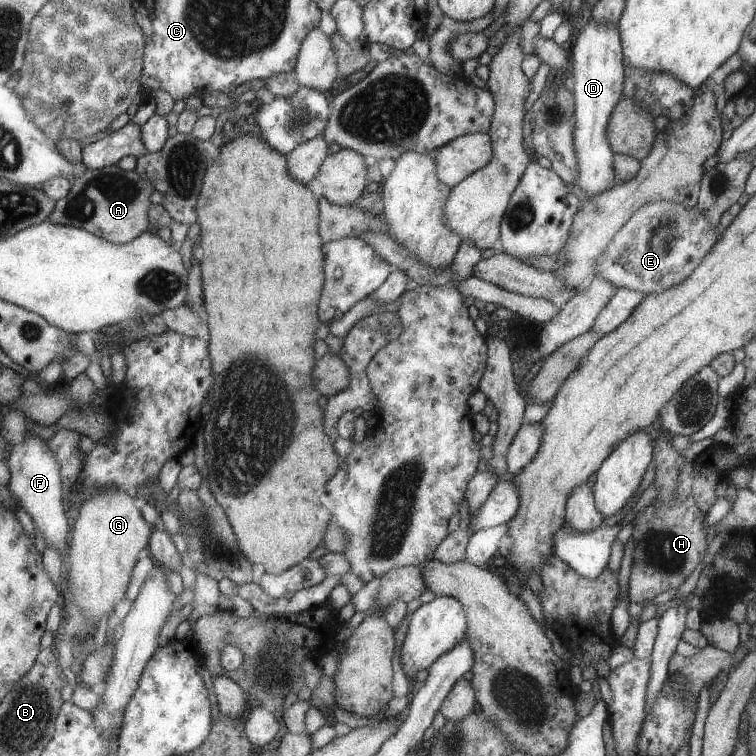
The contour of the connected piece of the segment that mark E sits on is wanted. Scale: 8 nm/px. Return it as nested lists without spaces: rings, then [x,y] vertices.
[[[655,201],[637,209],[628,221],[616,232],[615,237],[608,244],[608,249],[596,258],[594,276],[601,275],[605,280],[612,282],[616,288],[625,287],[642,292],[660,293],[670,286],[683,281],[701,260],[709,254],[712,246],[719,240],[721,229],[713,227],[708,219],[694,207],[690,209],[671,201]]]

